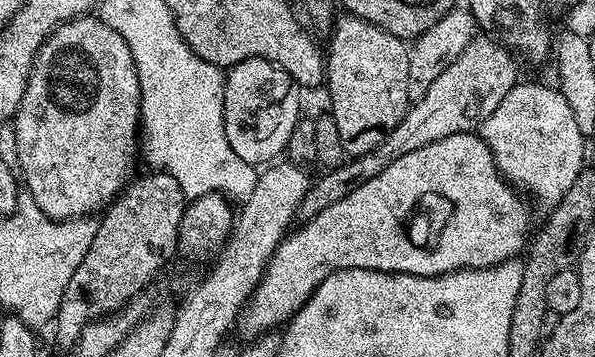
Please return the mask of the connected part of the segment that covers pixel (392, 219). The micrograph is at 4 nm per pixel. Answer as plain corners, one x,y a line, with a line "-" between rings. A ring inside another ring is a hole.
461,131
452,137
444,137
439,143
424,145
424,149
412,149
412,153
404,153
404,157
396,157
392,165
384,169
384,173
376,173
368,182
362,183
348,197
343,197
328,209
318,213
316,217
303,222
300,228
291,230
283,239
280,246
274,250
274,256
266,265
266,271
262,275
262,280
258,283
258,288
249,302
242,308
240,314
240,327
242,325
242,335
246,341
253,341
260,335
265,335
268,331
281,328
289,324
290,320
297,315
302,306
310,299
310,294
336,271
344,269
372,269
373,271
387,271
389,275
419,275
420,277
432,277
433,275
450,275
454,271
460,271
468,267
495,267
498,263
504,263
507,259
518,259
527,250
528,237
530,231
530,211
526,208
527,200
515,188
503,179
498,172
498,166
488,145
482,140
481,134

